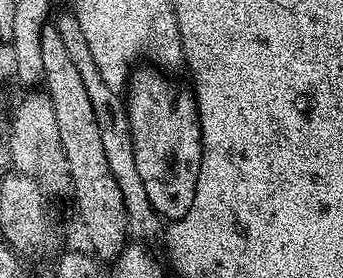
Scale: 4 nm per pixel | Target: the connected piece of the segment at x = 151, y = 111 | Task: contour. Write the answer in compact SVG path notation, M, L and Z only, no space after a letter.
M154 71L133 72L124 102L132 133L132 149L136 153L136 169L140 169L144 193L148 193L148 201L152 201L152 209L156 209L159 217L173 221L184 217L188 209L192 209L192 201L196 197L202 160L202 130L198 124L198 106L193 90L189 86L174 88L164 76L157 75L162 73Z

